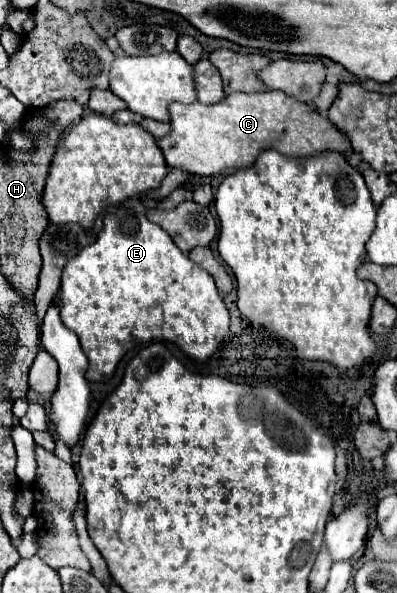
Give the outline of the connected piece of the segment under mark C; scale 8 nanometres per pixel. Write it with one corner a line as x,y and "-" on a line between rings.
260,91
260,93
232,93
226,95
222,101
214,105
202,105
202,103
172,103
168,107
170,111
170,133
158,139
158,147
164,153
164,159
168,167
176,167
182,171
188,171
192,175
216,175
226,169
244,169
254,165
256,157
264,149
282,149
288,157
308,157
316,155
320,151
340,151
346,153
350,149
348,139
318,111
312,111
306,103
300,103
282,91

